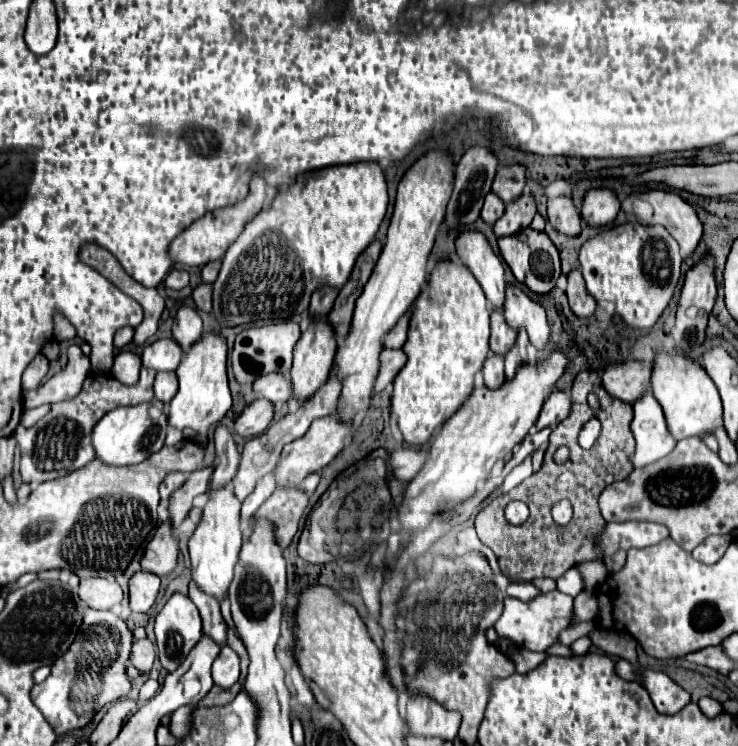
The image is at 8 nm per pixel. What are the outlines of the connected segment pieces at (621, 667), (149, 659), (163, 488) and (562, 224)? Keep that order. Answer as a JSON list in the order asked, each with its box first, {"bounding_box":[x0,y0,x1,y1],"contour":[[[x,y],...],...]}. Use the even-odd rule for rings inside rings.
[{"bounding_box":[616,659,636,681],"contour":[[[620,659],[618,663],[616,663],[616,673],[624,679],[624,681],[632,681],[636,675],[634,675],[634,667],[628,663],[628,661],[624,661],[624,659]]]},{"bounding_box":[130,637,157,673],"contour":[[[148,637],[138,641],[136,645],[132,645],[130,651],[130,663],[140,671],[140,673],[150,673],[152,663],[157,658],[156,644],[150,641]]]},{"bounding_box":[160,473,188,505],"contour":[[[170,473],[170,475],[166,475],[166,479],[164,479],[164,483],[160,485],[160,497],[162,497],[162,505],[166,505],[168,503],[168,499],[170,499],[170,495],[180,487],[180,483],[184,483],[188,477],[184,475],[184,473]]]},{"bounding_box":[548,195,582,237],"contour":[[[566,195],[548,199],[548,221],[558,233],[564,233],[568,237],[580,235],[580,225],[582,225],[580,213],[574,207],[572,199]]]}]

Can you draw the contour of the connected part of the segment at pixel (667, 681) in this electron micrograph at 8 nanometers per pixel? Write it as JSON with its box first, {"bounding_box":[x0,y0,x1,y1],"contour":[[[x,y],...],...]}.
{"bounding_box":[642,669,690,715],"contour":[[[646,669],[642,671],[642,675],[644,675],[644,687],[648,689],[650,699],[658,713],[674,715],[690,703],[690,695],[680,685],[676,685],[668,675]]]}

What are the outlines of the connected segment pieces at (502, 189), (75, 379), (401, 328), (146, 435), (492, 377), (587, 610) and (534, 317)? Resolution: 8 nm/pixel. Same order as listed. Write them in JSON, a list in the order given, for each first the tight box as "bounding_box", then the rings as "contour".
[{"bounding_box":[492,165,526,203],"contour":[[[512,165],[512,167],[502,167],[496,173],[492,193],[500,195],[504,203],[510,203],[516,199],[516,195],[522,195],[522,187],[526,183],[526,169],[522,165]]]},{"bounding_box":[24,345,90,407],"contour":[[[78,345],[68,347],[68,365],[50,377],[46,383],[42,383],[36,391],[24,391],[24,407],[38,407],[44,403],[58,403],[58,401],[68,401],[74,399],[80,389],[82,381],[86,379],[90,371],[90,359],[82,353]]]},{"bounding_box":[386,311,412,349],"contour":[[[408,311],[404,317],[398,319],[396,327],[390,331],[390,335],[388,335],[388,339],[386,339],[386,347],[390,347],[390,349],[402,349],[402,345],[406,343],[410,317],[412,317],[412,311]]]},{"bounding_box":[92,399,168,467],"contour":[[[156,399],[136,407],[114,409],[108,415],[104,415],[92,431],[92,447],[96,451],[96,459],[110,467],[128,467],[128,465],[142,463],[152,453],[162,449],[166,427],[168,423],[166,423],[164,405],[156,403]]]},{"bounding_box":[484,355,504,389],"contour":[[[488,355],[486,363],[484,363],[484,385],[488,389],[500,389],[504,385],[504,359],[500,359],[500,355]]]},{"bounding_box":[574,591,598,623],"contour":[[[590,591],[580,593],[574,599],[574,605],[576,605],[576,623],[578,621],[592,621],[592,619],[596,619],[596,615],[598,615],[598,599]]]},{"bounding_box":[504,285,550,351],"contour":[[[508,285],[506,289],[506,303],[504,303],[504,317],[506,323],[514,331],[526,331],[530,343],[544,351],[550,341],[550,325],[546,319],[546,311],[542,305],[534,303],[520,287]]]}]

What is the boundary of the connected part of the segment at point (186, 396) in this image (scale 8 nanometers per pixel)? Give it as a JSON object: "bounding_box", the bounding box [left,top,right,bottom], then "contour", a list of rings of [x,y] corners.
{"bounding_box":[168,335,232,433],"contour":[[[204,335],[188,355],[184,355],[176,375],[180,389],[176,397],[168,405],[168,423],[176,429],[192,429],[198,433],[206,433],[212,425],[220,423],[222,417],[232,407],[232,397],[228,389],[226,377],[226,355],[228,347],[220,335]]]}

